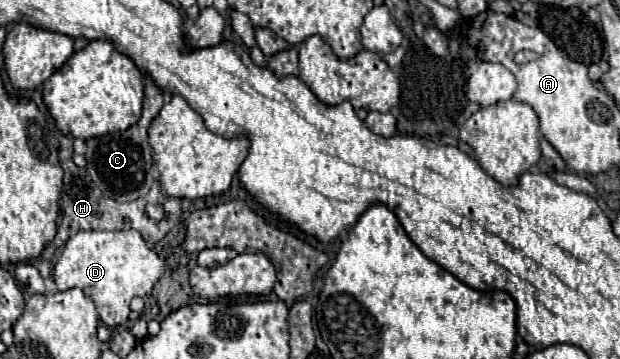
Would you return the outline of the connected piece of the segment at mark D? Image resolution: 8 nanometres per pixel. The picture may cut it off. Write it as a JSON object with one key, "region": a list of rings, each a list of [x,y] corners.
{"region":[[[89,230],[89,232],[77,232],[71,236],[57,258],[55,264],[55,284],[59,290],[69,290],[73,286],[81,288],[97,306],[97,312],[101,316],[101,322],[107,324],[109,328],[121,326],[129,318],[129,302],[135,296],[147,296],[151,294],[155,282],[163,276],[165,272],[165,258],[161,258],[153,248],[147,246],[145,238],[137,230],[119,230],[119,232],[107,232],[107,230]]]}

